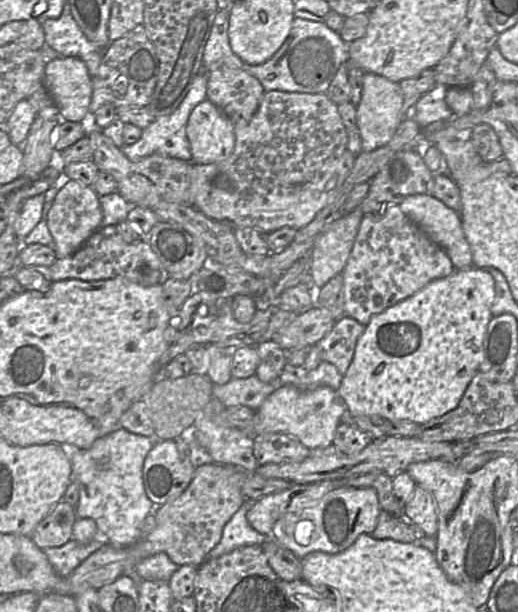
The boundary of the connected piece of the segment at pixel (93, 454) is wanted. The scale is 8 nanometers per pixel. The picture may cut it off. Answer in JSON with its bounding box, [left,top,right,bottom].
[68,428,156,546]

